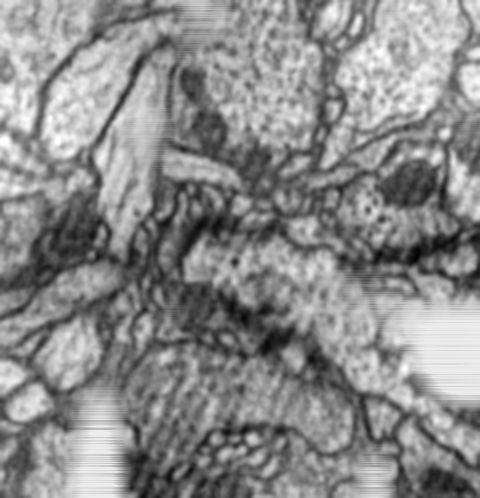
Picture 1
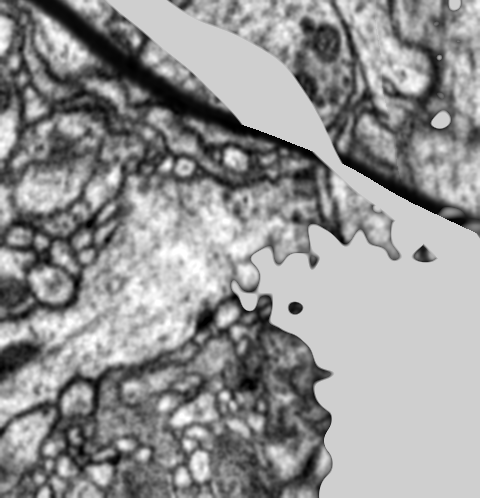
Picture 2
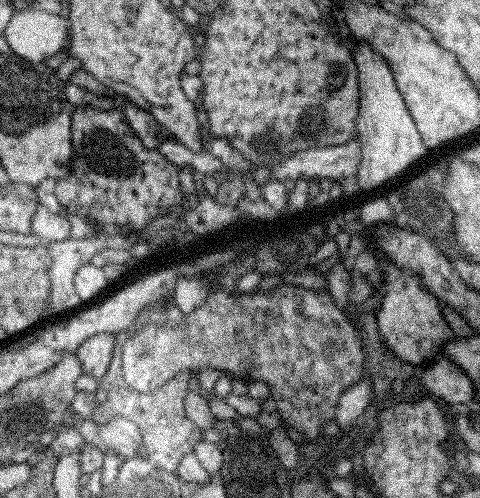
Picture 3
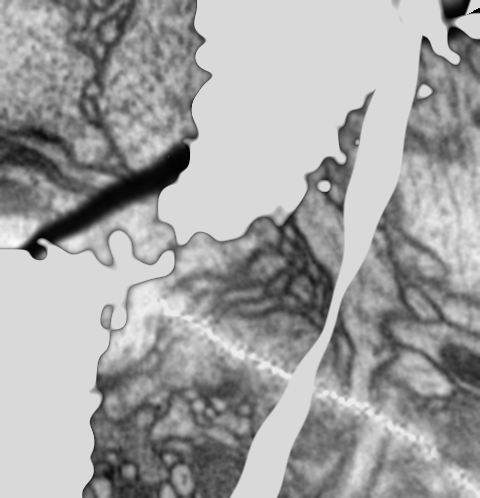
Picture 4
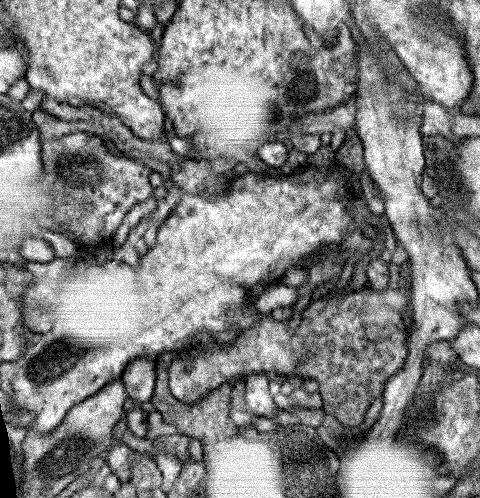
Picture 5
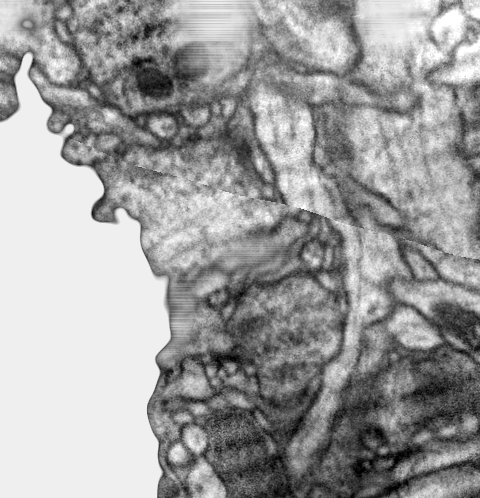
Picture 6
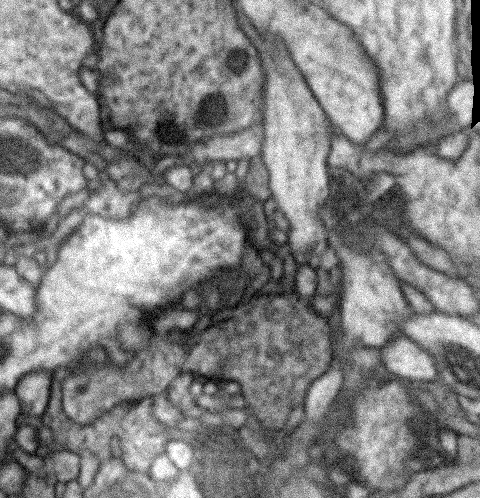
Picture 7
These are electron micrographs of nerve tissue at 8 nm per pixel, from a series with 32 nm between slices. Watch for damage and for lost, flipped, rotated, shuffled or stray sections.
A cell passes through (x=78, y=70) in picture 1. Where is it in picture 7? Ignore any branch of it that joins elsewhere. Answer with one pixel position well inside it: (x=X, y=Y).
(x=337, y=70)

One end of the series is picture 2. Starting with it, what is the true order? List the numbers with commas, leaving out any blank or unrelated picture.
2, 4, 6, 5, 7, 3, 1

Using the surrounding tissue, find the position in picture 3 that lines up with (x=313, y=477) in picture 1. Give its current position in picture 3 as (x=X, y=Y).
(x=158, y=420)

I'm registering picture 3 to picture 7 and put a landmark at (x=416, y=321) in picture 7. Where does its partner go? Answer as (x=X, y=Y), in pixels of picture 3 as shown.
(x=453, y=342)

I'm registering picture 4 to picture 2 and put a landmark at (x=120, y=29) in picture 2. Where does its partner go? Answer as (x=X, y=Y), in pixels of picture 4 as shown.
(x=82, y=38)

